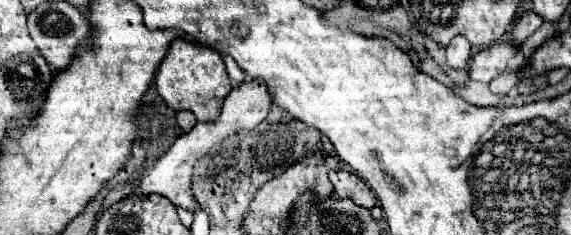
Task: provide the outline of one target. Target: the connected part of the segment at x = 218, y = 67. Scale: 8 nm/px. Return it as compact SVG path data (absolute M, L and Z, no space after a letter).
M188 40L172 42L168 48L168 54L158 66L156 72L156 88L162 100L174 108L174 110L192 110L194 116L204 122L204 120L214 120L218 116L220 104L224 96L232 90L232 82L226 76L224 60L218 52L212 48L198 48L196 44Z

